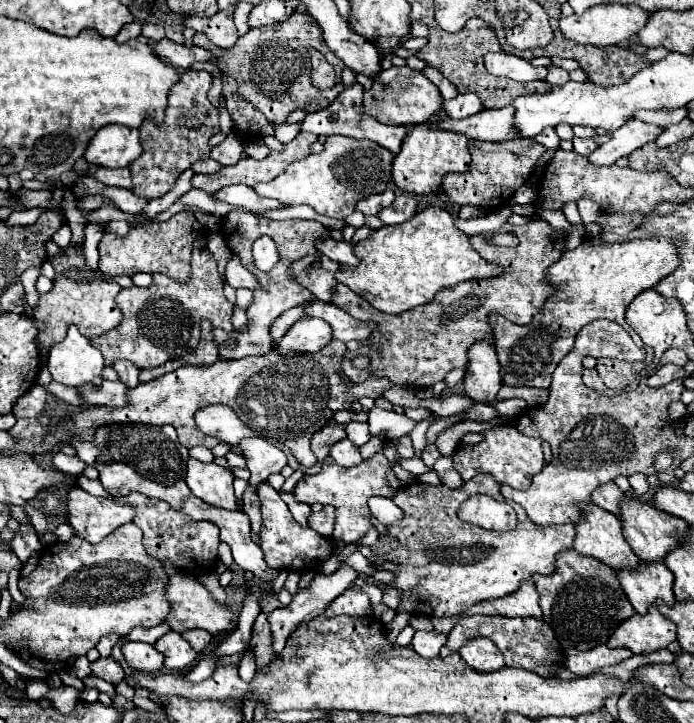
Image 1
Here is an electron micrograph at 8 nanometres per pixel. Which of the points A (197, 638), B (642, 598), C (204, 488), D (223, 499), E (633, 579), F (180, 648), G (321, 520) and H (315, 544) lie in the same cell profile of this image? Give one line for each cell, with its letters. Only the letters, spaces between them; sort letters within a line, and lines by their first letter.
A
B E
C D
F
G
H

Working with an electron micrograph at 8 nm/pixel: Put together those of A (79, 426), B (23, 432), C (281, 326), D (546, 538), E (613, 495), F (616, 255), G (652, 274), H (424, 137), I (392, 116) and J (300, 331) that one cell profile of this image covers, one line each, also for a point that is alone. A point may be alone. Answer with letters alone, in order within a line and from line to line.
A B
C
D
E
F G
H
I
J

